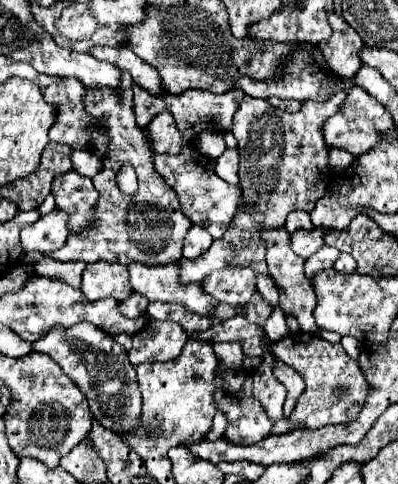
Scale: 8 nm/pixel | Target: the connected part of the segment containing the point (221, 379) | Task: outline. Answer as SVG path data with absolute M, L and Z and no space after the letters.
M219 366L215 386L217 386L215 388L217 408L223 410L227 414L227 420L229 420L223 436L227 436L233 444L251 446L251 444L261 442L267 434L271 434L275 422L267 420L267 414L263 412L263 406L259 404L259 400L255 400L251 396L251 378L249 378L249 374L245 376L243 372L231 372L231 370L225 370L223 366Z

